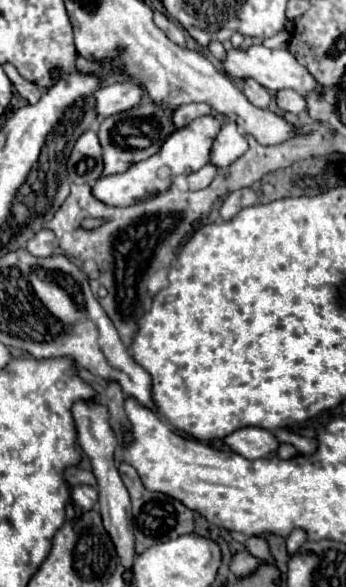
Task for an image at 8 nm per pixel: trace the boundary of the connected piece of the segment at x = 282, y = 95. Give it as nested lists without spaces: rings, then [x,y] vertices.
[[[281,89],[281,91],[277,91],[275,99],[277,99],[279,109],[285,111],[285,113],[299,115],[301,111],[305,111],[305,99],[297,91],[293,91],[293,89]]]

